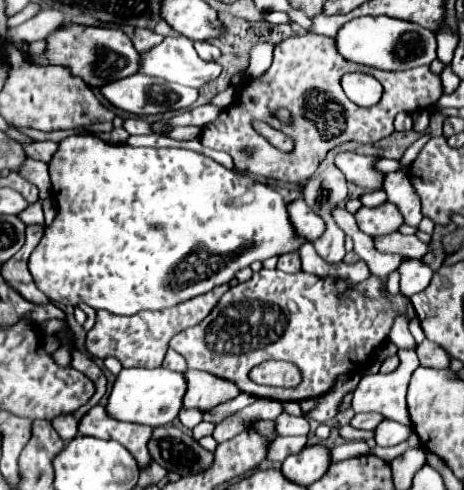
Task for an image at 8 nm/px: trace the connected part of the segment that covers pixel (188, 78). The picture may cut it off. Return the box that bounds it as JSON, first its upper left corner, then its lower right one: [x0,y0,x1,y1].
[142,35,222,89]

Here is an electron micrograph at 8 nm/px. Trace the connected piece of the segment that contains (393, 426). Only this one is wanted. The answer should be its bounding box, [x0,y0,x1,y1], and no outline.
[376,419,412,447]

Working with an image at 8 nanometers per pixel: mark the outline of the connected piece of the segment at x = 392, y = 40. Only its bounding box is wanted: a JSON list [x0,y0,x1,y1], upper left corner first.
[334,15,436,71]

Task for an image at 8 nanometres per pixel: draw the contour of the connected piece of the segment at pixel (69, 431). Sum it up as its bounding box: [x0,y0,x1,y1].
[52,405,90,443]

